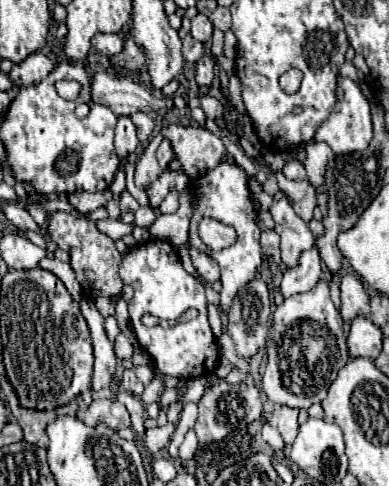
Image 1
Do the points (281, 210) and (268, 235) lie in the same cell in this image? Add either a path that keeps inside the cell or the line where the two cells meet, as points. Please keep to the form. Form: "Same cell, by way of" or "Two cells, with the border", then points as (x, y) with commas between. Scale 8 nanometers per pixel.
Two cells, with the border (274, 229), (275, 232), (280, 236), (279, 255), (281, 257), (281, 260), (283, 261), (283, 264), (285, 264), (286, 268)

